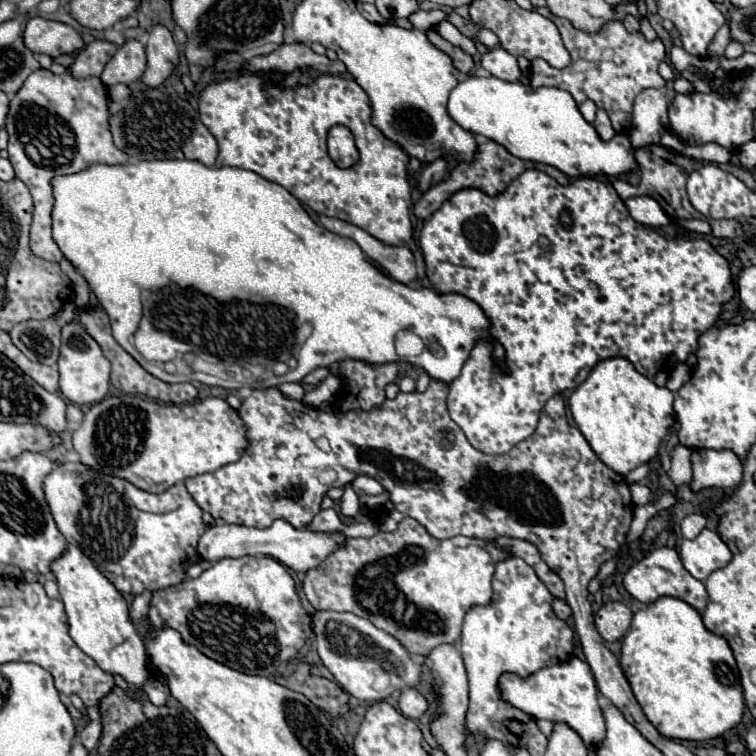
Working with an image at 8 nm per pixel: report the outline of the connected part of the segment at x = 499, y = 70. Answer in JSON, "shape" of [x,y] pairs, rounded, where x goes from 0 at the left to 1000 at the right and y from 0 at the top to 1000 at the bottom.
{"shape":[[[652,63],[636,74],[636,87],[655,103],[671,106],[671,108],[684,108],[689,101],[689,93],[684,87],[684,77],[668,69],[665,63]]]}

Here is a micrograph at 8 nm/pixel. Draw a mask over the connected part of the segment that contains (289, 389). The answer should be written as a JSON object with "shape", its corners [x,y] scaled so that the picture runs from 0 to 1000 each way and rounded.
{"shape":[[[372,508],[369,511],[369,516],[380,524],[380,526],[388,526],[388,529],[401,529],[401,524],[403,524],[403,513],[401,513],[401,508]]]}

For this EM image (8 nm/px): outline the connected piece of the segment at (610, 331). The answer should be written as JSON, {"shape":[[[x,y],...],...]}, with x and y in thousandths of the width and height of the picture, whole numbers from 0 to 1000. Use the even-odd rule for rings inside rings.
{"shape":[[[694,225],[684,238],[679,238],[660,259],[644,259],[639,251],[634,249],[612,249],[607,254],[602,254],[591,267],[586,267],[586,275],[581,275],[567,291],[565,296],[560,296],[557,304],[557,315],[554,315],[560,339],[562,339],[562,352],[565,352],[565,368],[573,376],[573,384],[581,389],[591,389],[591,386],[602,386],[602,389],[612,389],[620,397],[626,397],[628,402],[634,402],[634,407],[639,410],[639,415],[647,423],[647,444],[660,452],[668,463],[668,484],[673,492],[660,492],[657,481],[649,476],[649,460],[647,460],[647,450],[634,450],[628,452],[628,460],[623,463],[620,476],[615,479],[607,500],[602,500],[594,508],[594,524],[591,524],[591,540],[594,540],[594,550],[610,563],[610,569],[615,571],[618,582],[636,598],[642,601],[665,601],[673,598],[684,585],[694,582],[697,577],[702,577],[710,566],[710,556],[713,556],[713,545],[718,540],[718,534],[734,524],[742,521],[745,516],[761,516],[782,492],[782,487],[800,476],[800,474],[811,474],[811,471],[824,471],[829,476],[837,479],[837,484],[856,497],[858,503],[864,503],[869,511],[880,511],[882,497],[890,492],[890,487],[901,479],[909,476],[909,471],[914,466],[922,463],[922,450],[925,444],[938,437],[954,415],[954,402],[964,399],[972,389],[972,381],[967,376],[967,357],[964,357],[964,347],[951,339],[943,325],[930,317],[911,317],[911,315],[896,315],[896,317],[882,317],[877,315],[872,307],[866,307],[858,299],[851,299],[845,294],[840,294],[824,265],[819,262],[819,257],[813,254],[813,249],[806,241],[790,241],[790,235],[761,235],[753,246],[742,246],[737,243],[729,233],[724,233],[721,228],[713,225]],[[591,272],[602,272],[599,280],[594,283]],[[745,278],[753,280],[753,286],[758,286],[758,299],[750,304],[742,294],[739,286],[745,283]],[[721,312],[726,317],[726,325],[713,325],[713,315]]]}

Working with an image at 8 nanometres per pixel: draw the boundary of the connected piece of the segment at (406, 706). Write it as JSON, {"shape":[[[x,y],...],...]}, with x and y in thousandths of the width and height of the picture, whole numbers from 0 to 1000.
{"shape":[[[538,910],[530,915],[530,923],[528,923],[528,937],[530,937],[530,944],[544,950],[544,952],[554,952],[565,937],[567,937],[567,929],[562,926],[560,918],[554,918],[549,910]]]}

